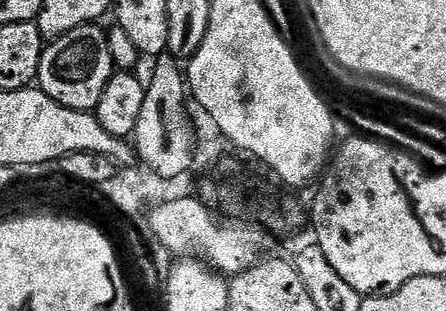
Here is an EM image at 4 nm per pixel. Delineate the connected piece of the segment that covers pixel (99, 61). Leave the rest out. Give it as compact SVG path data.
M89 25L70 29L70 33L51 40L45 46L40 62L38 87L54 101L58 101L58 105L92 113L95 112L113 74L114 64L110 57L110 45L105 28L100 28L100 25Z

